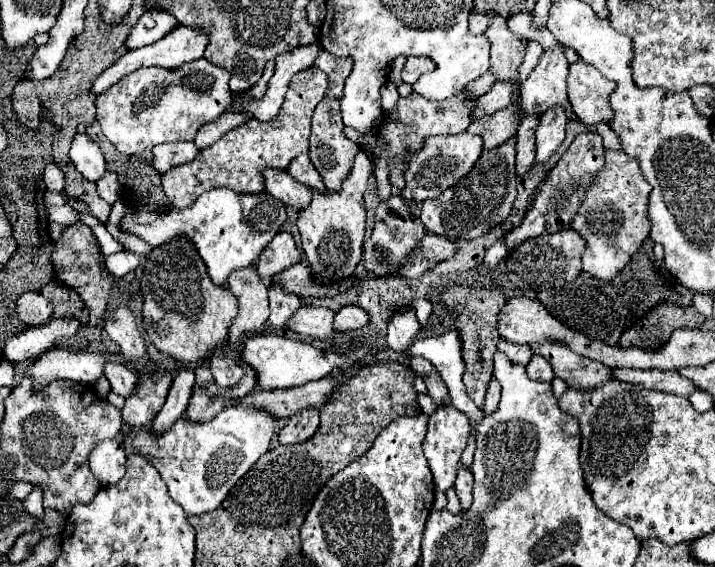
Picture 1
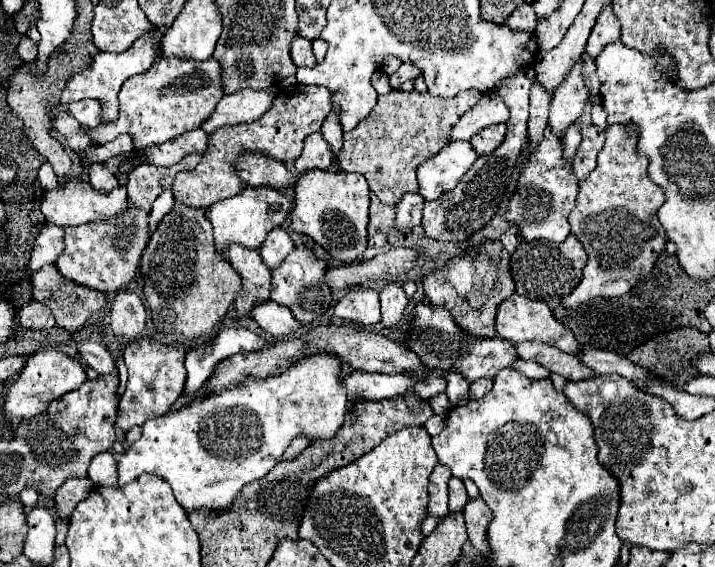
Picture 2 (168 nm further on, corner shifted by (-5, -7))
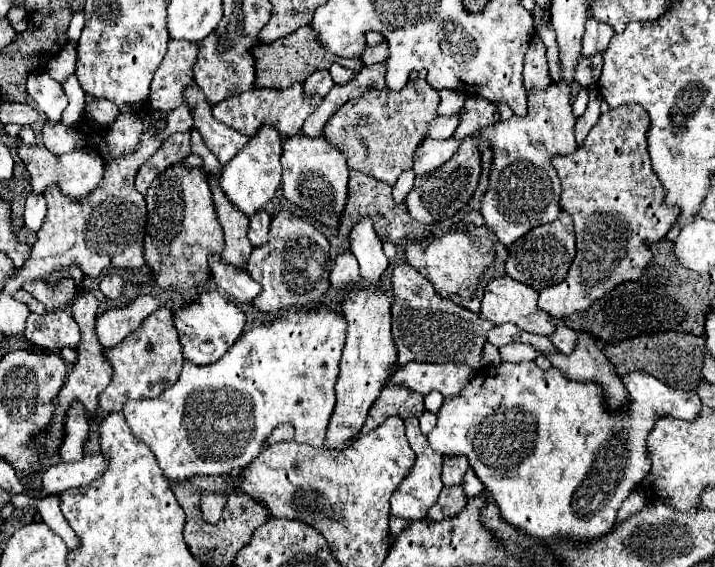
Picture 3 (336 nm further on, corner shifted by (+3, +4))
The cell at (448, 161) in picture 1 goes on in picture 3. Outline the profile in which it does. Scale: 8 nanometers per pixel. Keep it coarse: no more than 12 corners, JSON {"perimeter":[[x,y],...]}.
{"perimeter":[[425,139],[413,153],[415,175],[433,173],[457,149],[457,139]]}

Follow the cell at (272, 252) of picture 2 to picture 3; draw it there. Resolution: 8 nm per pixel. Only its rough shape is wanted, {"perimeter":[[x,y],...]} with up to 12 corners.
{"perimeter":[[265,211],[249,219],[249,241],[261,247],[269,241],[271,217]]}

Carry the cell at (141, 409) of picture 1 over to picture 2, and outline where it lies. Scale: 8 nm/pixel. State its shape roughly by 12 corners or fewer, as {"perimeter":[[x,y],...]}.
{"perimeter":[[131,340],[115,426],[163,416],[185,390],[185,346]]}

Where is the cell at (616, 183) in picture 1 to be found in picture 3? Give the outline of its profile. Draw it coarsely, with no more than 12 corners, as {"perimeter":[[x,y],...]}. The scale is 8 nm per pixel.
{"perimeter":[[637,103],[555,157],[577,257],[555,321],[637,281],[677,221]]}

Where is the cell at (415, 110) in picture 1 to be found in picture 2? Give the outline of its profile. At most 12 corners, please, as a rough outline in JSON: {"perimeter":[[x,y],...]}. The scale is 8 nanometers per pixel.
{"perimeter":[[393,90],[343,134],[337,164],[389,206],[483,98]]}

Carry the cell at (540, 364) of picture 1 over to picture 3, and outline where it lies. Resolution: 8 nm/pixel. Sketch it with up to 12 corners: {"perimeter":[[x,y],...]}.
{"perimeter":[[485,345],[483,363],[501,365],[501,353],[495,345]]}

